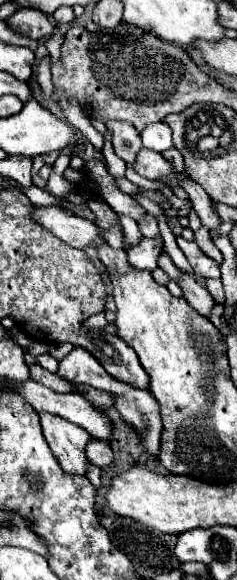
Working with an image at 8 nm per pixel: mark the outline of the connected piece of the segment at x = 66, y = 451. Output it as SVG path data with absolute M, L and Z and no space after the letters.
M40 411L40 423L48 445L52 447L52 453L60 461L60 467L66 473L84 475L88 461L84 449L92 437L82 427L46 411Z

